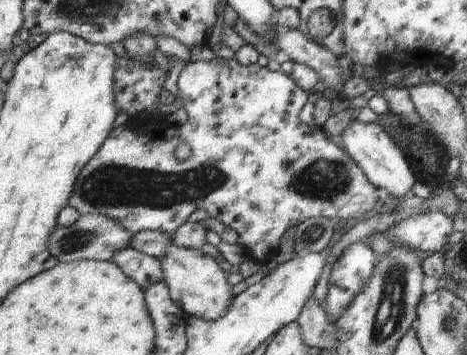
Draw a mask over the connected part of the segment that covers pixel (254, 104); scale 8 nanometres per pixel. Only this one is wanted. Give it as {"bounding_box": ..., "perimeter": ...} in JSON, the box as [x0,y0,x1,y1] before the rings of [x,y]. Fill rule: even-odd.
{"bounding_box":[68,58,385,263],"perimeter":[[[235,58],[232,59],[215,59],[215,61],[199,61],[187,62],[182,68],[177,81],[179,95],[178,100],[183,103],[185,111],[188,113],[187,121],[181,125],[169,125],[169,128],[159,135],[158,133],[135,133],[128,129],[123,123],[122,126],[115,127],[109,133],[109,137],[105,139],[99,151],[87,162],[87,165],[81,169],[81,173],[77,176],[77,181],[73,186],[73,193],[69,197],[68,205],[76,209],[80,215],[97,214],[105,215],[109,219],[113,219],[115,223],[119,223],[123,229],[127,229],[129,233],[136,234],[141,230],[157,230],[163,233],[172,234],[176,231],[180,224],[183,224],[189,215],[197,209],[204,209],[210,217],[217,219],[223,223],[225,227],[233,229],[238,235],[236,244],[243,248],[245,254],[249,258],[266,263],[271,258],[275,258],[279,252],[279,241],[287,231],[287,229],[299,225],[302,221],[309,218],[325,217],[327,219],[339,221],[351,221],[351,219],[364,219],[367,214],[375,207],[379,199],[385,199],[385,189],[379,189],[369,183],[365,173],[344,150],[339,148],[335,143],[328,139],[322,128],[314,128],[305,125],[300,120],[299,112],[305,107],[309,101],[309,93],[297,87],[297,83],[293,81],[285,72],[272,72],[265,66],[259,64],[249,65],[245,67],[241,65]],[[186,143],[191,151],[189,157],[185,161],[179,162],[175,157],[175,151],[180,144]]]}

